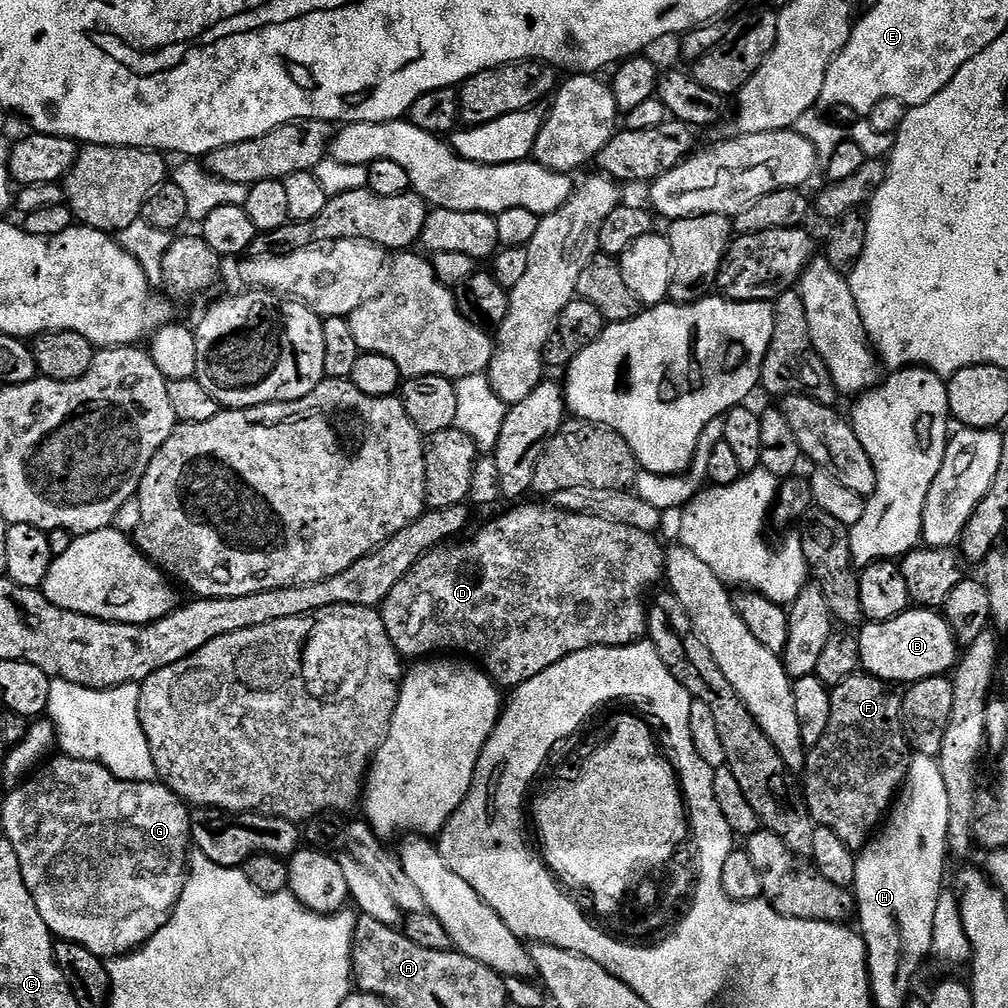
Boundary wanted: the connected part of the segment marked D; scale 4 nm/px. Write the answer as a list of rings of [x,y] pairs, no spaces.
[[[523,504],[509,507],[512,508],[509,512],[504,512],[497,520],[490,521],[477,536],[470,537],[464,545],[456,542],[451,546],[441,546],[435,548],[433,552],[427,552],[408,571],[406,578],[402,578],[402,582],[398,582],[398,586],[394,586],[394,590],[390,590],[390,594],[384,599],[382,605],[382,615],[386,626],[386,634],[390,634],[390,642],[396,647],[401,657],[428,658],[433,654],[460,654],[456,652],[465,652],[468,655],[465,657],[475,661],[483,671],[488,673],[488,677],[497,686],[504,690],[511,690],[522,682],[542,674],[542,670],[562,662],[562,658],[566,658],[575,652],[581,652],[587,648],[626,646],[645,639],[648,631],[646,597],[657,587],[655,584],[659,580],[661,583],[665,579],[665,545],[660,545],[655,540],[657,537],[653,533],[636,530],[634,526],[619,524],[601,516],[566,512],[564,509],[555,506],[543,508],[540,504]]]

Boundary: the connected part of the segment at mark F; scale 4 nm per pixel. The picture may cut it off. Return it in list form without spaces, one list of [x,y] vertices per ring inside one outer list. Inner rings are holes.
[[[867,674],[846,678],[846,682],[831,689],[831,694],[830,722],[826,726],[826,734],[822,734],[822,742],[818,742],[818,746],[806,752],[802,791],[804,801],[808,803],[808,812],[817,825],[838,834],[847,848],[859,850],[881,827],[908,773],[910,749],[900,721],[904,698],[897,685]]]

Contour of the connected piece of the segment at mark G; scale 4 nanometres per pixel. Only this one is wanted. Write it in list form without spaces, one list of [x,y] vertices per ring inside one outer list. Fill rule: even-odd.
[[[63,754],[57,757],[57,760],[49,759],[19,788],[11,789],[7,793],[8,797],[4,800],[3,835],[14,846],[14,854],[18,854],[18,866],[22,866],[22,878],[26,878],[26,890],[30,890],[34,898],[34,906],[38,906],[38,914],[42,914],[42,922],[46,922],[53,937],[81,944],[83,948],[101,958],[135,952],[151,936],[158,934],[158,930],[162,930],[162,926],[169,918],[169,913],[180,900],[184,882],[188,878],[188,861],[192,844],[192,817],[189,805],[163,782],[122,781],[115,777],[106,766],[96,761],[82,761]]]

